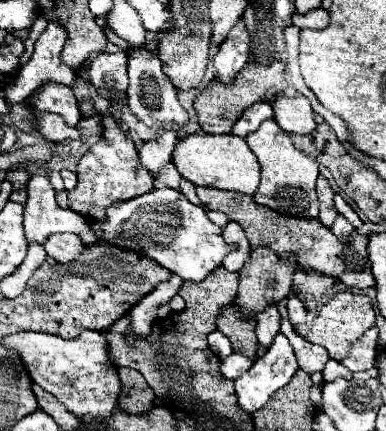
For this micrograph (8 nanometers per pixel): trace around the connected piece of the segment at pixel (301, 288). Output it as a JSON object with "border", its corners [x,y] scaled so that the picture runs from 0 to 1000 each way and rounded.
{"border":[[[764,629],[759,647],[759,680],[780,694],[790,717],[821,717],[837,684],[868,661],[863,643],[826,638],[826,633],[785,633]]]}

